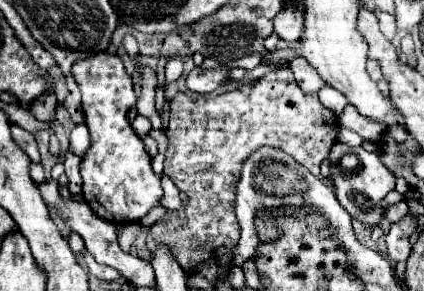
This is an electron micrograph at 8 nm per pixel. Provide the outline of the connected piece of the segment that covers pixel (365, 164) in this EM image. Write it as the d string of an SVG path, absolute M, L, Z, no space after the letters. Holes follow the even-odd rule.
M333 143L331 151L329 151L329 163L331 163L331 179L335 183L335 197L337 201L345 207L345 211L355 217L355 219L361 219L369 225L379 225L381 219L383 219L383 207L381 207L381 201L383 197L395 189L395 175L381 163L379 155L377 153L369 153L365 151L363 147L349 147L349 145L343 145L343 143ZM347 153L353 153L359 161L359 165L355 169L341 169L339 167L339 161L343 155ZM361 199L367 199L369 201L369 209L365 211L361 207Z

